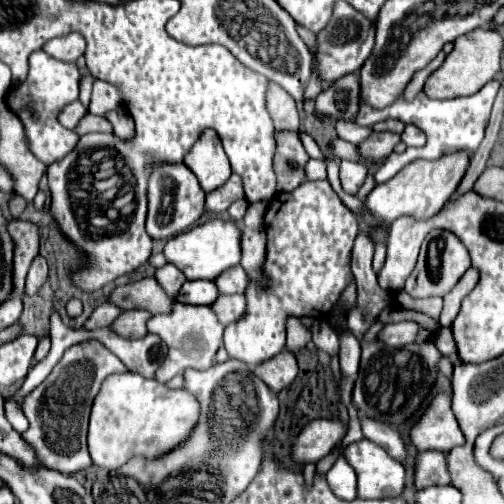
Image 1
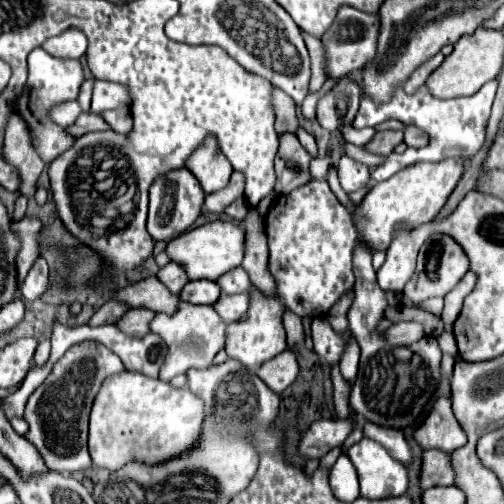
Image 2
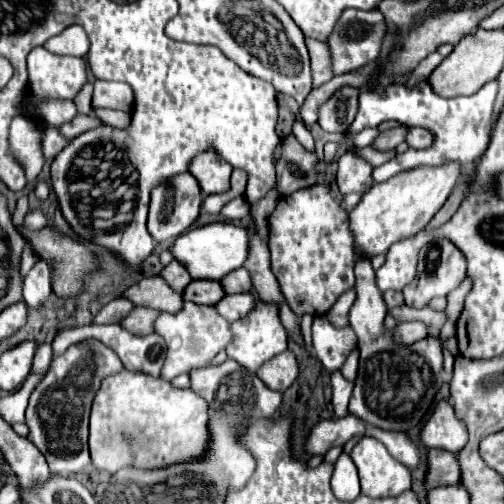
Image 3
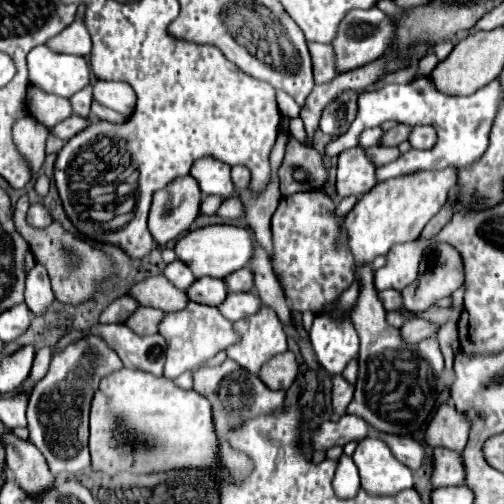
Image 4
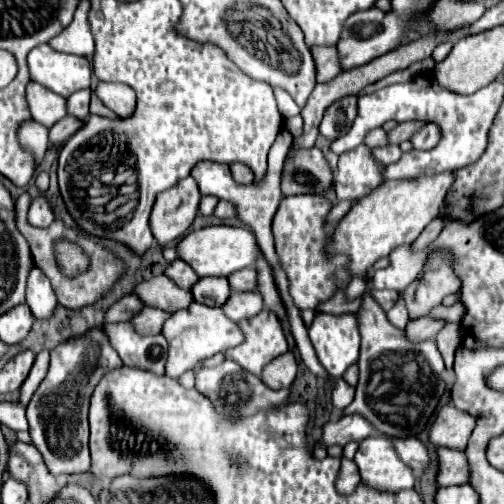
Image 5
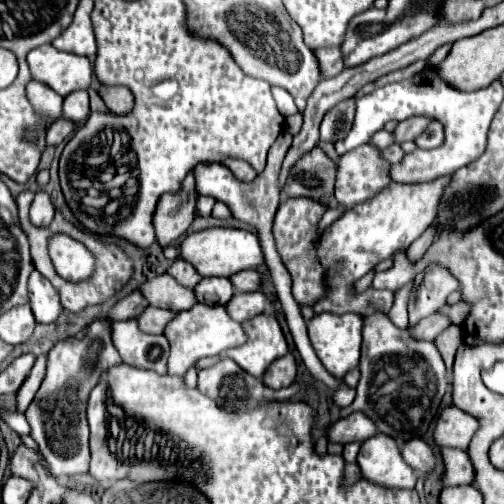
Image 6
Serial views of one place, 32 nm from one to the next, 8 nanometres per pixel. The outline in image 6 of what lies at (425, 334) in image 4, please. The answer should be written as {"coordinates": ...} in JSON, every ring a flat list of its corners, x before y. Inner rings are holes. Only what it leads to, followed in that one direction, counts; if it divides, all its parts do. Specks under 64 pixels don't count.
{"coordinates":[[432,314,432,316,428,316,428,318,422,318,420,324,408,328,408,332,410,332,416,340,434,340,448,324,450,324,450,320,448,320,446,316]]}

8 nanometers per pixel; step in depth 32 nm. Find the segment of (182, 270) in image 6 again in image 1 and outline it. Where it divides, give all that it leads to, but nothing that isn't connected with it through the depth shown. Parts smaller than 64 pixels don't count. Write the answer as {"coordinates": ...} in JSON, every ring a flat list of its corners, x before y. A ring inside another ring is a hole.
{"coordinates":[[166,264,166,266,158,268,154,272,154,278,170,298,174,298,178,294,178,290,182,288,182,284,186,282,186,276,172,264]]}

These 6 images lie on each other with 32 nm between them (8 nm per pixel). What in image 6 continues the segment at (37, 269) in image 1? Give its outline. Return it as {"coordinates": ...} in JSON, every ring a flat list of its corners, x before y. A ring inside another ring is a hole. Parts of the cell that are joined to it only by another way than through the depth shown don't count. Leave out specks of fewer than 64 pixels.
{"coordinates":[[32,270,28,278,28,304,32,308,34,318,46,324,54,322,62,312,58,292,52,288,50,280,44,278,38,270]]}

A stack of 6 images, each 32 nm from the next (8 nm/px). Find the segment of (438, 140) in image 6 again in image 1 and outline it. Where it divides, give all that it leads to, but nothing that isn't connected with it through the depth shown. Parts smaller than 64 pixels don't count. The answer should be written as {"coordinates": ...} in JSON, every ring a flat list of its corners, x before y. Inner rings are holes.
{"coordinates":[[412,124,406,126,406,130,400,134,400,138,402,138,402,142,404,142,406,146,424,146,424,144,426,144,424,132,422,132,420,128,412,126]]}

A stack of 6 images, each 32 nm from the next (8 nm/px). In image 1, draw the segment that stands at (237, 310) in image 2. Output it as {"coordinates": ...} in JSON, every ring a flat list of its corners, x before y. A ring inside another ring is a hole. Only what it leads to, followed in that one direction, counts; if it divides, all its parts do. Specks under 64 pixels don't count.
{"coordinates":[[234,294,234,296,218,296,212,306,214,314,218,316,220,324,228,326,230,322,240,320,244,316,244,294]]}

